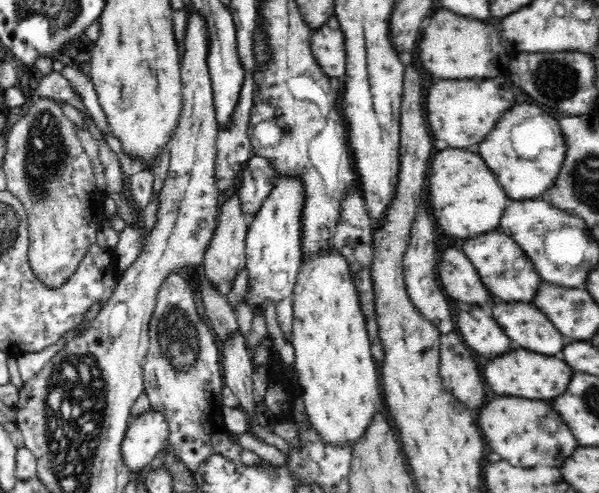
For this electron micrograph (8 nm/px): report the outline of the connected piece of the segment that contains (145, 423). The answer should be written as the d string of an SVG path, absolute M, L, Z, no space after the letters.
M150 407L139 417L132 417L122 445L124 458L132 473L140 473L150 465L156 454L165 450L169 435L170 422L164 411Z

